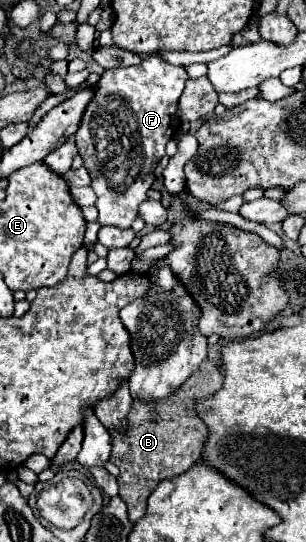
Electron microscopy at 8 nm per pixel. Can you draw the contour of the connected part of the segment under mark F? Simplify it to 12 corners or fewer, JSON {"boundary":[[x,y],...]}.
{"boundary":[[105,70],[75,132],[101,226],[131,228],[189,76]]}

